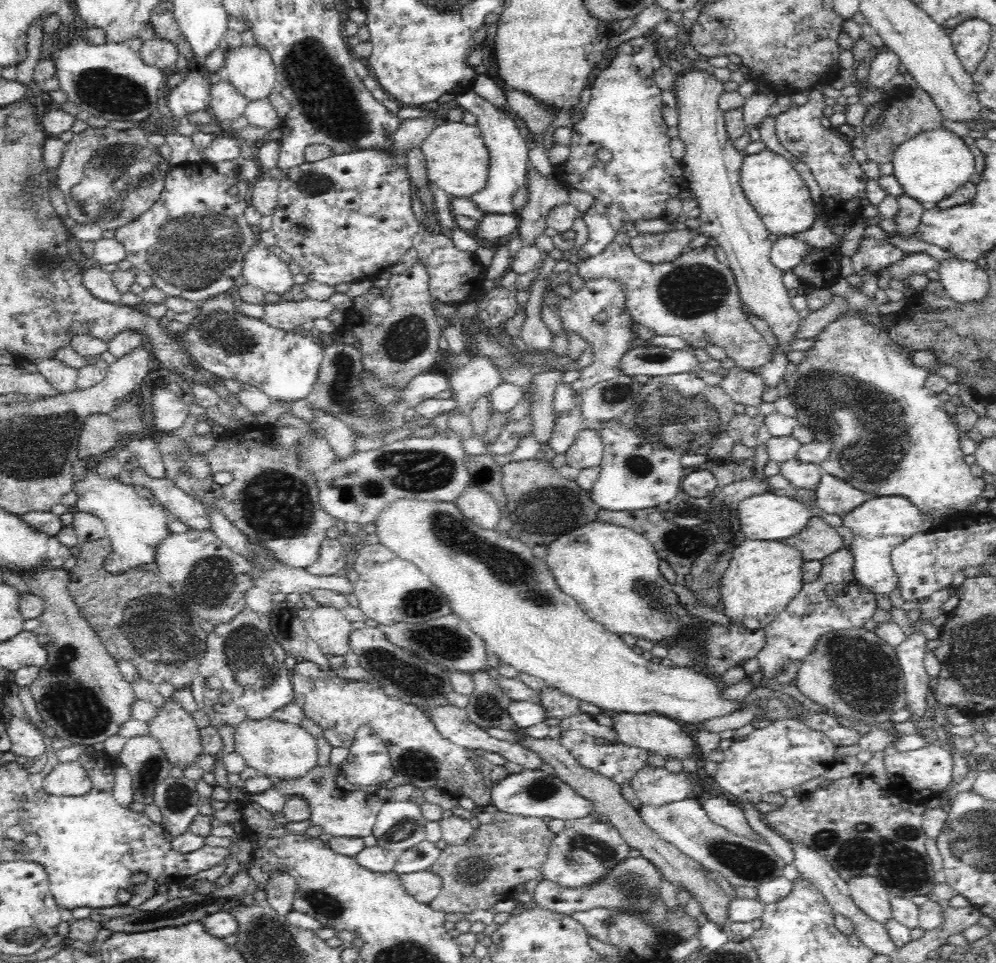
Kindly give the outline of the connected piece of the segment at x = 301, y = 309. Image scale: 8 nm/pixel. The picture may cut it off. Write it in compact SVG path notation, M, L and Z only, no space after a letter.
M308 298L301 301L285 301L277 303L260 302L264 316L262 320L271 327L290 331L300 327L304 321L314 318L326 318L335 307L329 301L316 302Z

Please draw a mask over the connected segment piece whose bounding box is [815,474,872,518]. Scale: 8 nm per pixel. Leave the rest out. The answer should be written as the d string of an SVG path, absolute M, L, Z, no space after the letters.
M823 474L816 486L816 504L822 512L844 518L860 508L872 496L850 487L848 483Z

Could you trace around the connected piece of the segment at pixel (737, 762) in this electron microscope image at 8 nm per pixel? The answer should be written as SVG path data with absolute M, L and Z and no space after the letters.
M776 719L770 725L756 729L741 742L732 742L725 750L725 758L720 762L714 780L728 794L733 794L735 797L742 796L746 801L755 804L766 792L780 792L786 788L793 788L824 773L826 767L833 766L836 749L837 747L826 735L790 719Z

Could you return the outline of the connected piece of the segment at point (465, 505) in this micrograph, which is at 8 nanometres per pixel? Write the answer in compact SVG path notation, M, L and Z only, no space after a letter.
M468 483L464 492L454 500L454 505L462 515L482 528L492 530L503 523L500 520L500 509L492 495L475 484Z

